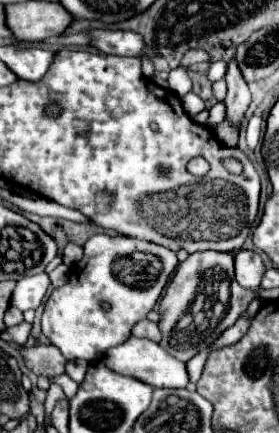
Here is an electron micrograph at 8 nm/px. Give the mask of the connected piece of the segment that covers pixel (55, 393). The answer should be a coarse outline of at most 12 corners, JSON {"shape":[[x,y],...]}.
{"shape":[[51,384],[44,402],[45,414],[50,415],[66,396],[57,384]]}

